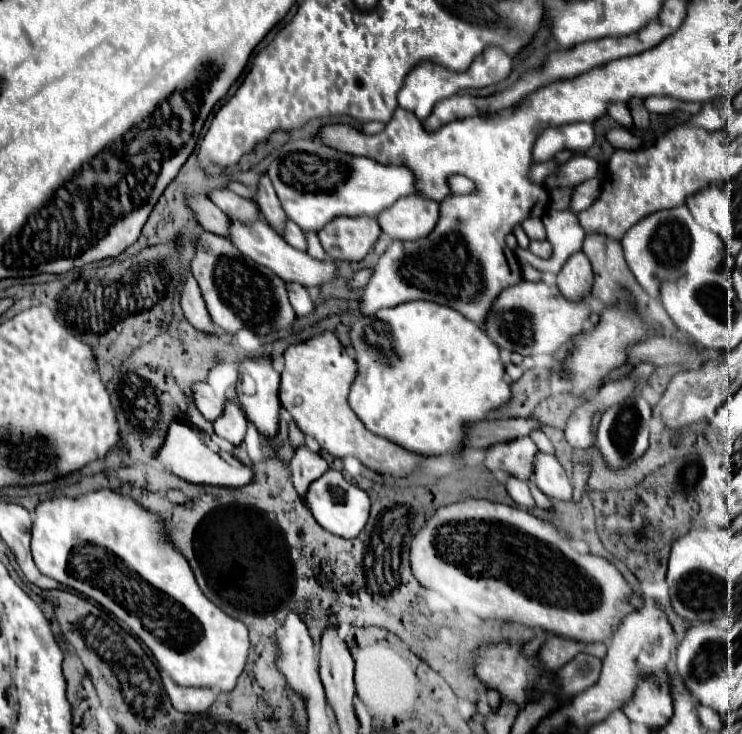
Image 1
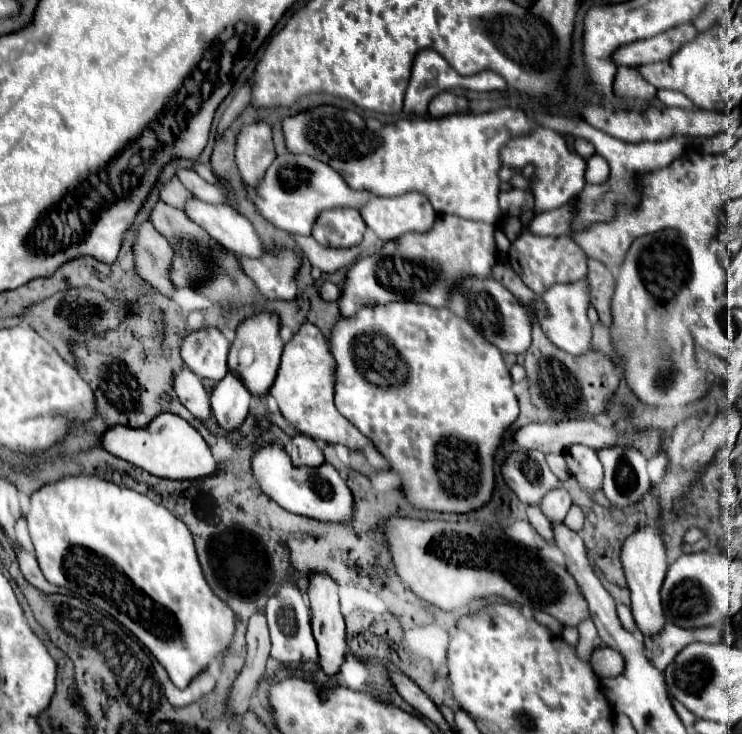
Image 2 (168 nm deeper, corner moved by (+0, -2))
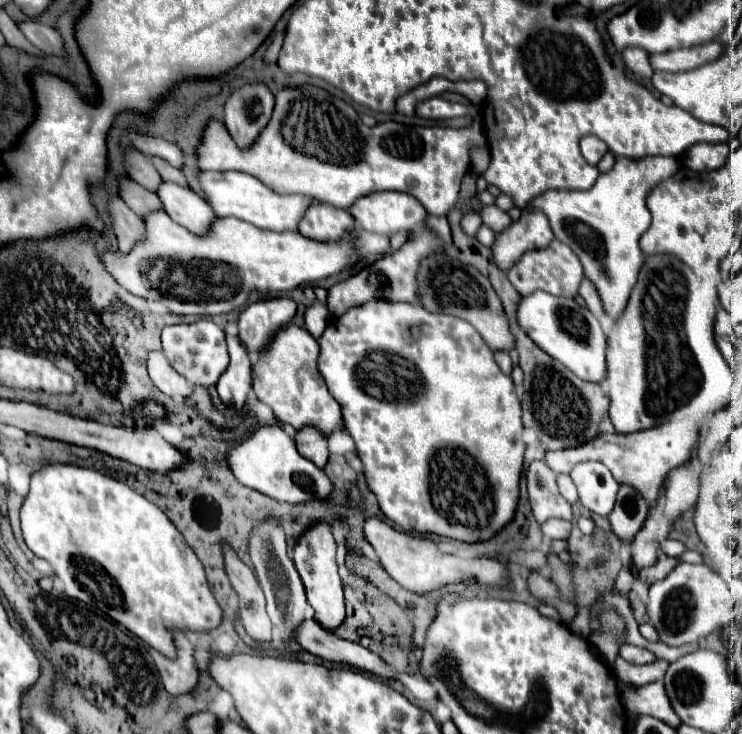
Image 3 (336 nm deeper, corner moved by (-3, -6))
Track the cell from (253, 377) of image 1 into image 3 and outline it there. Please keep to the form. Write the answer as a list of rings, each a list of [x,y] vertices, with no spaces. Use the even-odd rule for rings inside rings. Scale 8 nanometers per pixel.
[[[287,296],[259,300],[249,304],[239,316],[239,338],[249,348],[249,352],[263,352],[273,336],[273,330],[279,330],[295,316],[295,302]]]

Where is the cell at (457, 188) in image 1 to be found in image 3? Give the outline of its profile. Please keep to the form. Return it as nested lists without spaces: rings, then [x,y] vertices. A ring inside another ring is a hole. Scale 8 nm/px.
[[[619,158],[611,172],[599,174],[593,188],[585,192],[575,190],[549,190],[529,208],[539,208],[549,218],[551,230],[557,240],[571,246],[579,256],[585,278],[589,278],[603,302],[603,310],[611,322],[615,322],[629,300],[633,286],[637,284],[639,270],[645,264],[645,256],[639,248],[639,238],[651,226],[651,214],[645,206],[645,196],[657,180],[673,176],[677,172],[677,158],[645,158],[629,160]]]

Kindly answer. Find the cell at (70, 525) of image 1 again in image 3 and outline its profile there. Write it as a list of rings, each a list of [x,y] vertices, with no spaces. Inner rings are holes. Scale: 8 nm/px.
[[[59,462],[47,464],[47,466],[43,466],[41,470],[37,470],[31,476],[31,488],[29,488],[29,494],[27,494],[25,502],[23,502],[21,516],[23,516],[23,536],[25,536],[25,542],[27,542],[29,550],[35,556],[47,560],[53,566],[55,576],[63,582],[65,594],[69,598],[75,598],[75,600],[81,600],[85,604],[91,604],[91,606],[99,608],[101,612],[105,612],[107,616],[111,616],[113,620],[117,620],[119,624],[123,624],[129,632],[133,632],[135,636],[139,636],[141,640],[145,640],[149,646],[153,646],[161,654],[173,656],[173,652],[175,652],[171,630],[183,630],[183,628],[213,630],[213,628],[219,626],[219,622],[221,622],[221,608],[213,600],[211,588],[205,584],[205,570],[201,568],[201,562],[197,560],[195,552],[189,546],[185,546],[185,540],[183,540],[181,532],[177,532],[177,528],[171,524],[171,520],[155,504],[151,504],[147,498],[143,498],[135,490],[131,490],[127,484],[123,484],[123,482],[119,482],[115,478],[109,478],[105,474],[99,474],[95,470],[89,470],[89,468],[71,466],[71,464],[59,464]]]

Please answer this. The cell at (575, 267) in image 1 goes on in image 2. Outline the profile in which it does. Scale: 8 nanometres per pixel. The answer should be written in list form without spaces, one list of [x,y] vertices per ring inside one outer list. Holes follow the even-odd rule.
[[[582,278],[578,282],[568,282],[568,284],[554,284],[552,288],[546,290],[546,294],[540,296],[540,300],[546,302],[548,306],[548,316],[540,318],[540,326],[544,328],[546,336],[562,350],[570,354],[582,354],[586,352],[592,342],[592,324],[586,318],[586,310],[590,306],[590,282],[588,278]]]

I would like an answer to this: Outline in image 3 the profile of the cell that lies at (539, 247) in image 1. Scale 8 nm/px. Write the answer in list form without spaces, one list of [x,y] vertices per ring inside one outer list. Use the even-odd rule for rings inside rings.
[[[553,240],[543,250],[527,252],[517,262],[517,266],[513,266],[507,272],[507,276],[509,276],[509,282],[515,286],[515,290],[519,294],[523,294],[523,296],[527,296],[529,292],[535,292],[535,290],[543,290],[543,292],[549,292],[553,296],[575,298],[577,296],[577,288],[579,288],[581,278],[583,278],[583,268],[581,268],[581,262],[579,262],[577,254],[567,244],[563,244],[559,240]]]

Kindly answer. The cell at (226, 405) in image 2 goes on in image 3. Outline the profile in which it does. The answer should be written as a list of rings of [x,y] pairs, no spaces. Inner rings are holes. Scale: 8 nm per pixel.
[[[227,334],[225,338],[231,362],[217,382],[217,392],[225,404],[241,408],[247,400],[247,392],[251,392],[251,356],[239,336]]]

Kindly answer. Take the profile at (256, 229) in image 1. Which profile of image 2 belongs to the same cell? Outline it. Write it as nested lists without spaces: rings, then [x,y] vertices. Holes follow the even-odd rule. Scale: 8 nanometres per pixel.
[[[198,198],[188,200],[186,214],[214,240],[222,242],[226,250],[246,256],[246,258],[262,258],[266,248],[264,242],[258,238],[254,224],[236,212],[228,204],[206,204]]]

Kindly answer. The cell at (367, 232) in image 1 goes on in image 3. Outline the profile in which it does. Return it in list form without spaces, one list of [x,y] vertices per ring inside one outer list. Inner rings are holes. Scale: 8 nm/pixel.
[[[329,204],[307,206],[299,222],[299,234],[321,242],[339,240],[351,228],[353,228],[353,218],[349,216],[349,212],[333,208]]]

